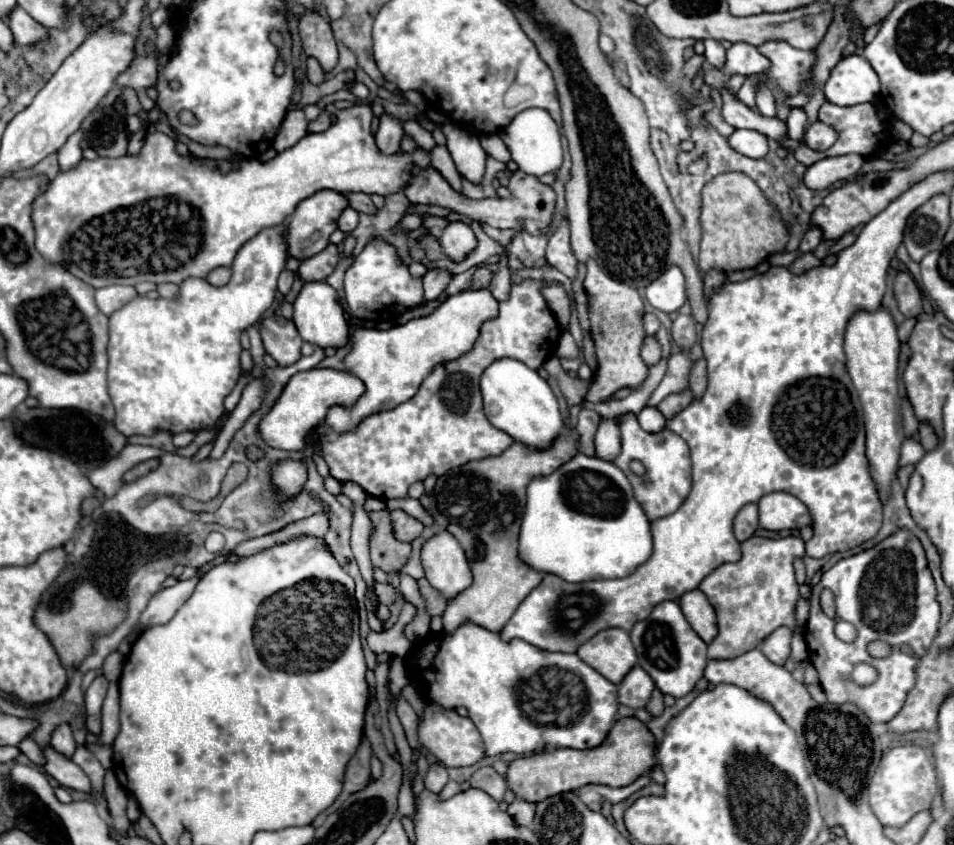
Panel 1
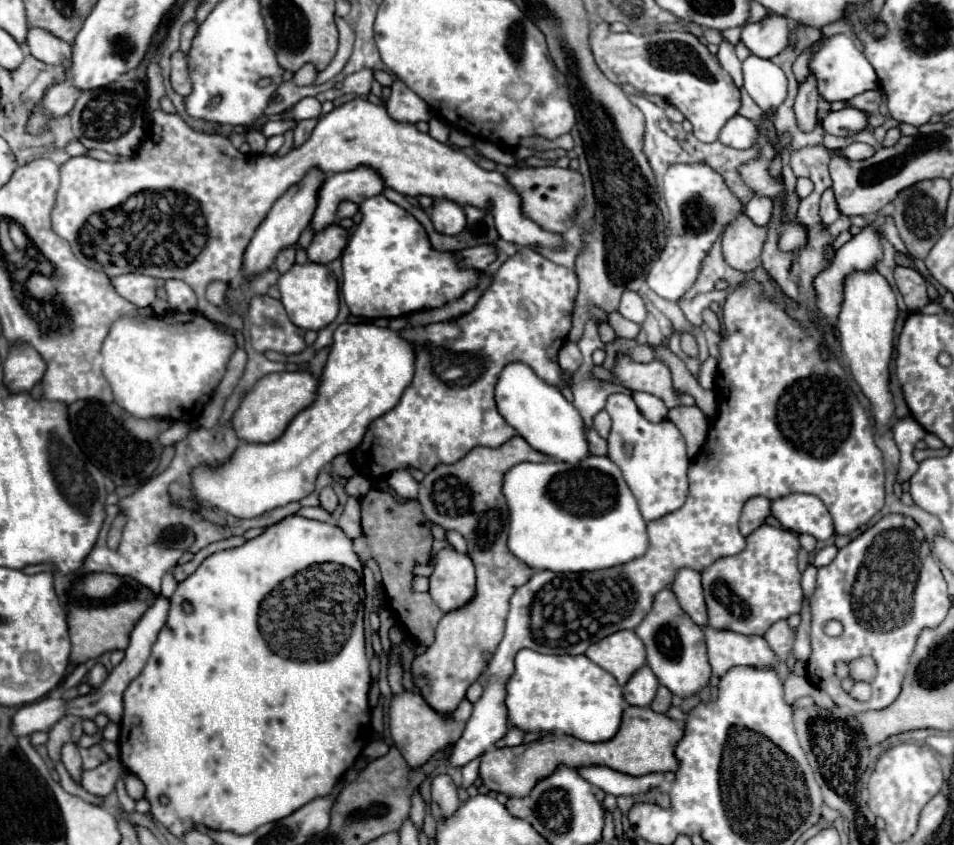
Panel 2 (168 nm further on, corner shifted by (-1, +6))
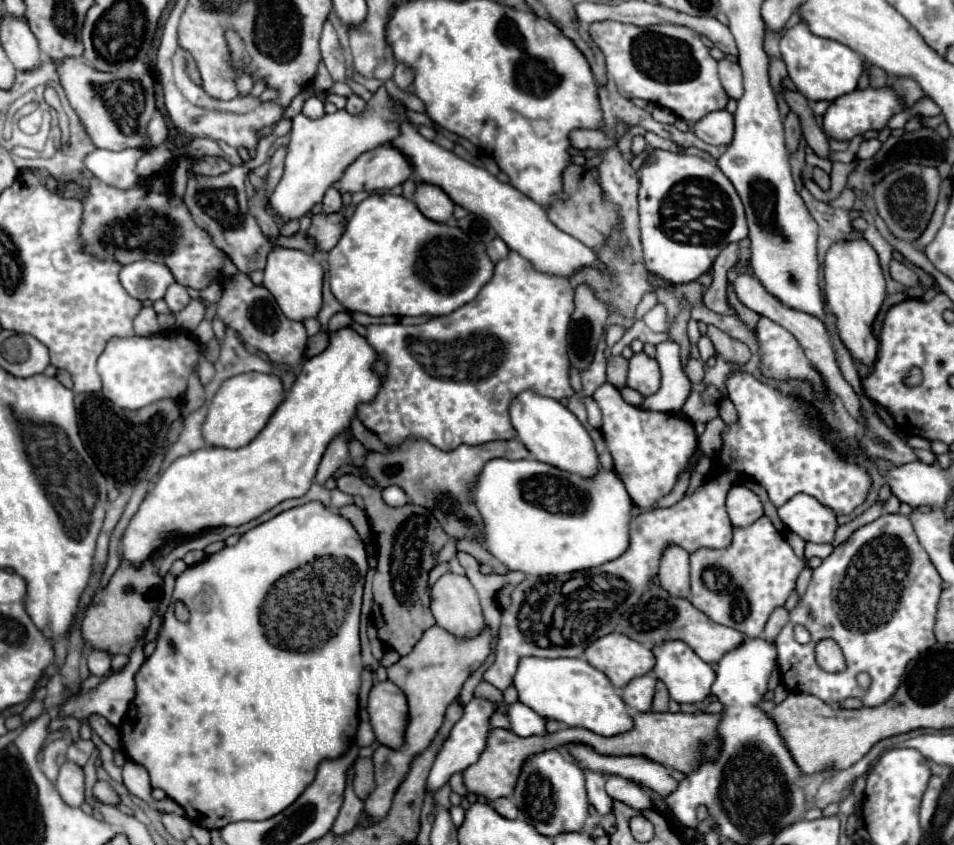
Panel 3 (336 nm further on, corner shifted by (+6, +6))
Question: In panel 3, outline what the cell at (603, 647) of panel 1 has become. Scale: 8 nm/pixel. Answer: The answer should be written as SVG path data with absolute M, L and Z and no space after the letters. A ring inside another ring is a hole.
M608 633L596 639L584 651L584 659L602 671L618 689L626 687L632 679L650 673L656 665L652 649L620 633Z

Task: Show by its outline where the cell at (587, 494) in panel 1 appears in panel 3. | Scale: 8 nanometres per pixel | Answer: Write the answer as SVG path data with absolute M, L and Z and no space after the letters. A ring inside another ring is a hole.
M492 459L484 465L484 469L478 475L478 485L476 485L476 507L482 515L484 521L484 541L486 541L486 549L502 563L506 565L510 571L522 571L526 575L562 575L562 573L572 573L572 571L582 571L582 569L590 569L590 567L598 567L606 561L612 561L616 557L620 557L624 553L624 549L628 549L628 525L630 525L630 509L632 509L632 499L624 487L624 483L620 481L620 477L614 471L600 471L596 477L592 479L582 479L576 477L572 473L566 473L558 467L552 467L548 463L536 461L536 459L520 459L520 461L510 461L510 459Z

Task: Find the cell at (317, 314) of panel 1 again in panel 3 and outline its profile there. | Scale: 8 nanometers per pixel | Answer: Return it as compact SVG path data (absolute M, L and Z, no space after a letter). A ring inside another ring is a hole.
M276 247L268 253L266 259L264 287L274 295L276 303L288 319L304 321L308 317L316 317L322 307L322 275L324 271L320 263L310 253L304 253L300 249Z

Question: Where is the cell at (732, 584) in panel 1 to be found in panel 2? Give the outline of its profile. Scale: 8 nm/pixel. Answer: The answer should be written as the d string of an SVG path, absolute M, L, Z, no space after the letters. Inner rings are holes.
M761 525L747 537L747 547L731 557L723 557L715 561L703 575L703 591L709 609L709 625L713 629L729 629L741 635L765 635L765 631L781 621L789 619L791 615L801 611L803 605L803 591L801 591L801 573L797 569L797 551L799 551L799 535L787 529L775 529L769 525Z

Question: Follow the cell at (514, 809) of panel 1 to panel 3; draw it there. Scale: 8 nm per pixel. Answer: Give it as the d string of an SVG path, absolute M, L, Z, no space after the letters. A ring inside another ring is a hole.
M500 797L500 799L492 801L490 805L492 805L502 817L506 817L506 819L516 819L516 817L518 817L518 809L516 809L516 805L512 803L512 799Z

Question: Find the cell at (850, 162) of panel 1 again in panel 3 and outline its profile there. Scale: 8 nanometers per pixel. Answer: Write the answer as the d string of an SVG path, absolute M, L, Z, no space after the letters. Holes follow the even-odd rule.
M880 139L864 141L864 143L860 145L860 149L858 149L858 159L870 159L870 157L874 157L874 155L880 151L880 147L882 147Z

